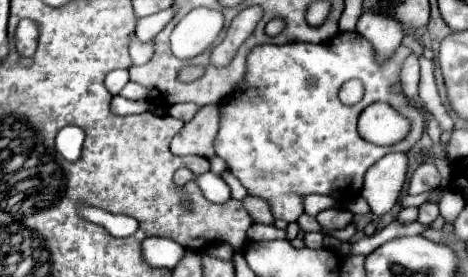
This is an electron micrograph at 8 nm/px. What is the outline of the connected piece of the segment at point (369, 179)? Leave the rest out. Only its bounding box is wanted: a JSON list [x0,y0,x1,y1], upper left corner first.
[361,153,406,214]

